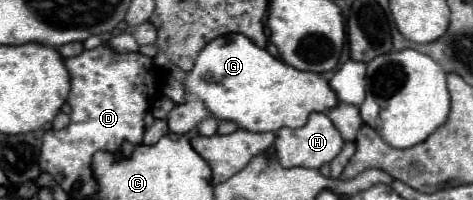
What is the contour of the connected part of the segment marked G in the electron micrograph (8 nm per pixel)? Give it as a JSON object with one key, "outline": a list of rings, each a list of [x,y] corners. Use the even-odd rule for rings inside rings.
{"outline":[[[233,33],[227,37],[217,37],[209,45],[205,45],[203,53],[199,53],[195,65],[191,71],[183,73],[181,69],[171,71],[175,79],[179,79],[185,85],[185,97],[189,101],[203,101],[207,111],[219,119],[219,121],[235,121],[241,129],[247,131],[279,131],[281,127],[299,127],[307,123],[307,117],[313,111],[327,111],[337,105],[337,95],[329,87],[327,79],[323,79],[317,73],[297,71],[295,67],[275,59],[265,49],[257,47],[253,41],[249,41],[245,35]]]}

